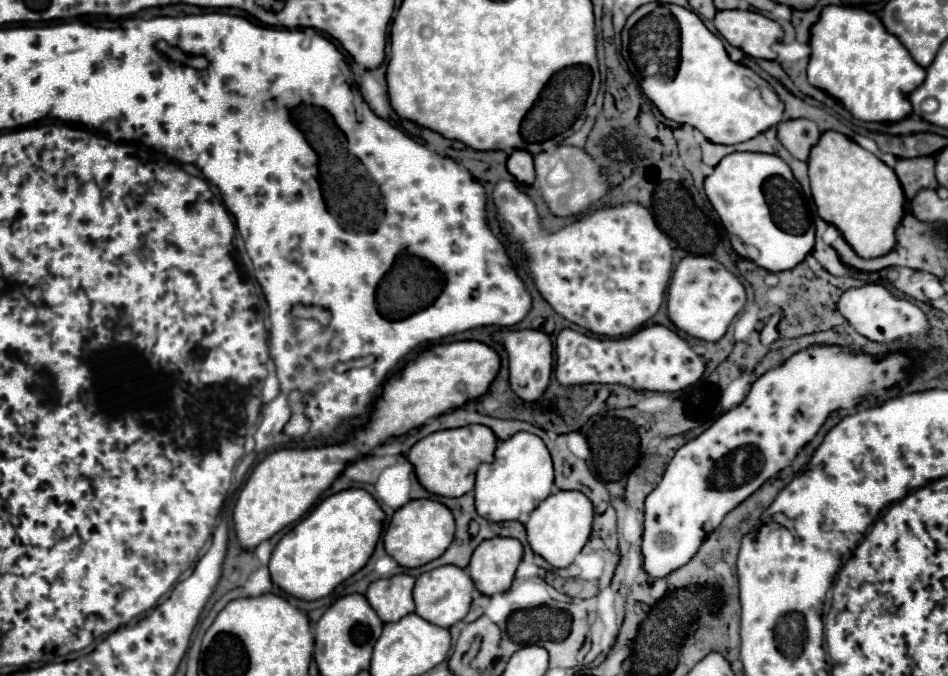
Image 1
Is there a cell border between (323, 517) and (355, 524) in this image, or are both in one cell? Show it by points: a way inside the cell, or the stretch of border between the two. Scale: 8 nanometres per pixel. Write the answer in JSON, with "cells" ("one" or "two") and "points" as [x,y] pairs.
{"cells":"one","points":[[340,515]]}

